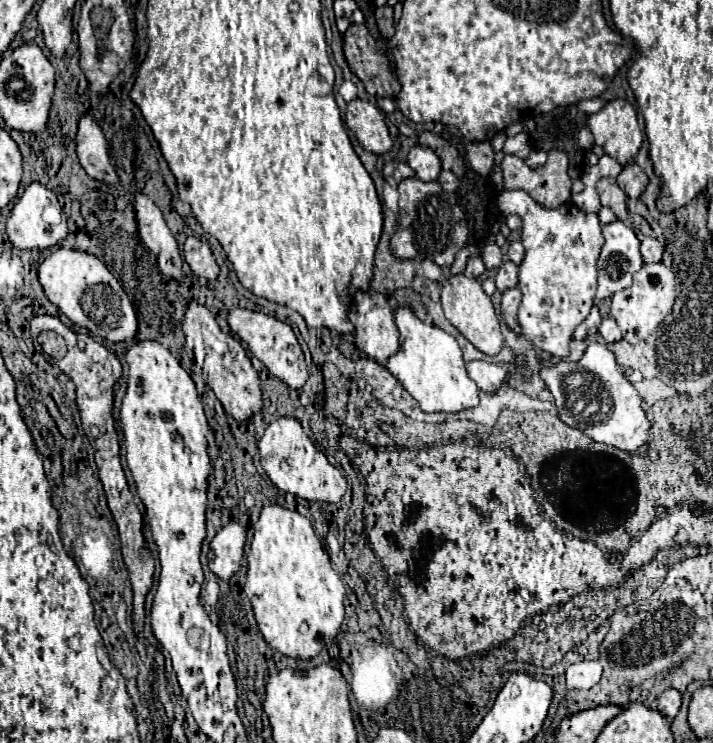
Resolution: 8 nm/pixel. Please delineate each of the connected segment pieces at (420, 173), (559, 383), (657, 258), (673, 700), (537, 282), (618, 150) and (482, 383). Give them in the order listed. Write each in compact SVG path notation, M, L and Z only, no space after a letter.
M414 146L408 152L408 166L416 172L416 178L424 182L438 180L438 174L442 170L440 158L436 156L436 152L430 148L422 148L422 146Z
M590 342L580 362L558 362L540 372L548 390L552 392L558 416L568 426L582 430L594 442L616 446L624 452L634 452L650 440L650 420L642 408L642 398L636 388L618 370L614 354L598 342Z
M644 238L642 244L640 244L640 252L642 252L642 258L646 264L652 264L652 262L662 262L662 244L656 240L656 238Z
M666 690L666 692L660 696L658 710L660 710L668 720L672 720L672 718L678 714L680 704L682 704L682 694L680 694L678 690Z
M504 190L498 198L498 208L505 216L516 214L522 220L522 244L526 250L518 274L518 286L522 290L518 324L522 328L522 336L532 344L532 350L562 360L570 352L570 340L576 326L586 320L596 296L596 262L604 244L598 214L588 214L574 202L548 210L536 204L524 190Z
M622 98L610 100L600 112L590 114L588 128L594 144L602 146L604 152L622 166L632 160L644 140L634 106Z
M468 362L468 376L478 384L478 388L486 394L496 392L502 384L514 380L520 376L522 380L530 380L532 372L528 364L520 366L518 362L508 362L508 364L492 364L492 362Z

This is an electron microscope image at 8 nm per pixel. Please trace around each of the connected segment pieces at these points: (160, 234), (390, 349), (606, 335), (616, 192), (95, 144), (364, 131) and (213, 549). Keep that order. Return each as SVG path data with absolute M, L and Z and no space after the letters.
M136 192L130 200L130 206L136 214L138 234L150 252L158 260L158 268L164 276L178 280L182 276L182 260L178 254L178 244L168 230L160 208L142 192Z
M356 292L356 306L348 314L354 324L354 342L360 352L376 362L388 362L400 350L394 310L386 296Z
M604 318L602 324L600 324L600 328L598 328L598 332L602 334L602 338L606 342L618 342L622 338L620 328L618 328L618 324L616 324L614 318Z
M602 178L596 184L602 206L610 208L618 220L626 220L626 194L618 188L616 178Z
M88 114L78 120L78 134L76 134L76 148L78 148L78 160L88 176L94 180L116 184L118 176L114 168L110 166L108 158L108 144L106 138L94 118Z
M354 98L346 108L346 126L356 134L364 150L384 154L392 148L392 138L382 112L368 100Z
M238 522L224 526L210 542L210 562L208 568L218 576L228 580L238 572L246 544L246 530Z

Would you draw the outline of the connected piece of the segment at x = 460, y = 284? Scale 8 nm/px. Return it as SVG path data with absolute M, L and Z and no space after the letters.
M456 274L448 280L446 288L442 288L442 310L448 322L468 340L472 342L480 352L494 356L502 348L502 334L500 334L500 322L494 312L494 306L486 292L482 290L482 284L476 278L468 278L464 274Z

